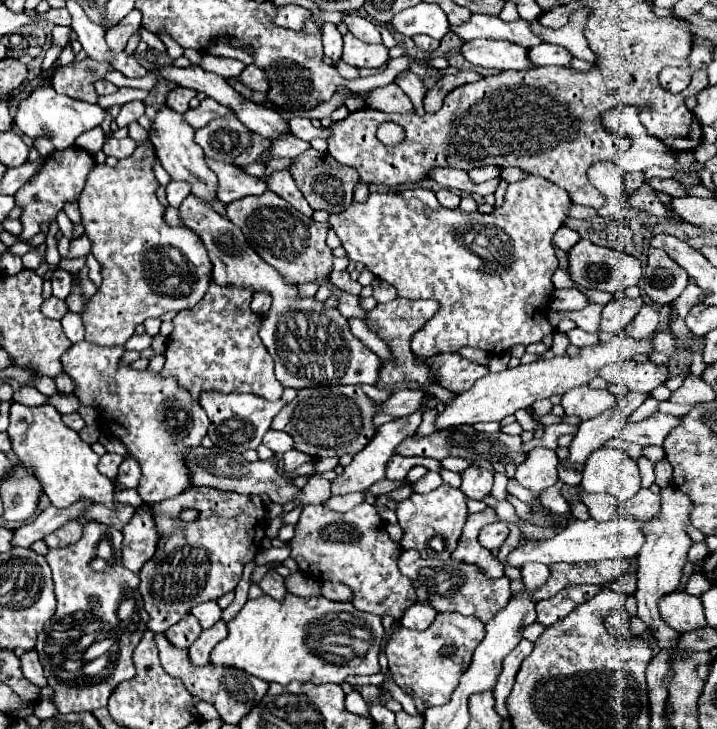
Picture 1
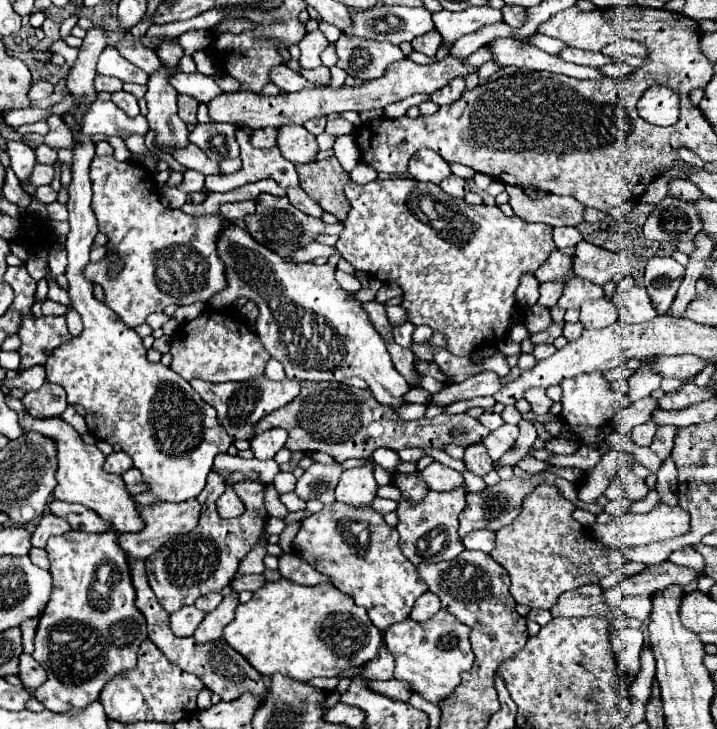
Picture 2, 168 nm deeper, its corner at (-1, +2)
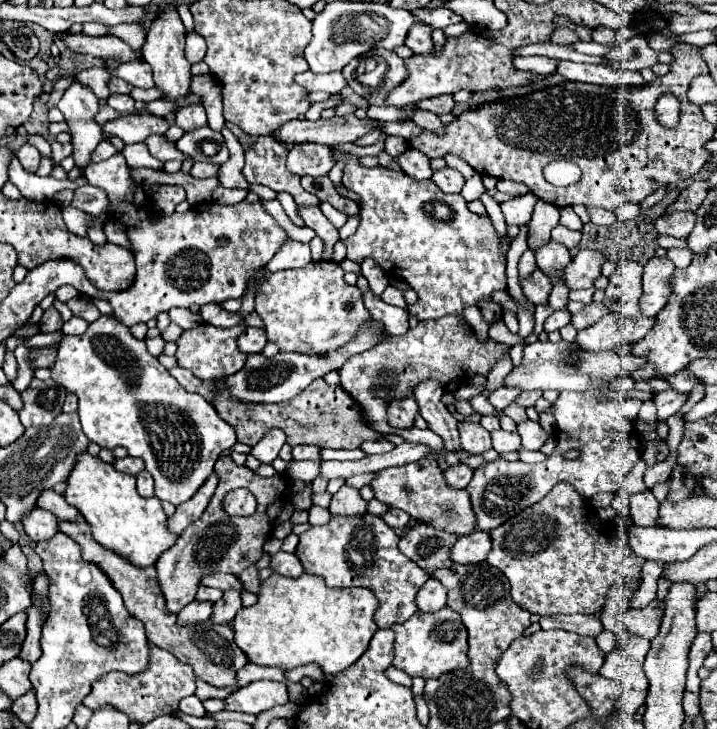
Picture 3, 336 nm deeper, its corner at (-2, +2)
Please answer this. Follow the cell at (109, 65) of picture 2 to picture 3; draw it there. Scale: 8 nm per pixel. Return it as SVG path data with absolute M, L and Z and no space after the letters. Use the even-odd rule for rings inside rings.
M134 60L134 62L126 62L126 64L120 64L118 68L110 70L112 76L118 76L118 78L124 78L128 80L132 86L136 88L154 88L154 80L152 80L152 68L148 62L144 60Z

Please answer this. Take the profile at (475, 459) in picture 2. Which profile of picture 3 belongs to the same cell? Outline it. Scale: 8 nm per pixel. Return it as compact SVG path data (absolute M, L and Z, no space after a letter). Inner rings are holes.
M460 420L458 432L460 432L462 448L466 452L482 454L486 448L490 448L490 432L484 430L480 424L474 424L474 422L468 422L468 420Z

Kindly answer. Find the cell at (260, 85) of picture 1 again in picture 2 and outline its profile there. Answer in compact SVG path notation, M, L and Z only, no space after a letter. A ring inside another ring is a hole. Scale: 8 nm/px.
M273 66L269 72L269 80L281 88L283 92L299 92L303 88L315 88L315 84L311 84L309 80L305 80L303 76L299 76L293 68L289 66Z

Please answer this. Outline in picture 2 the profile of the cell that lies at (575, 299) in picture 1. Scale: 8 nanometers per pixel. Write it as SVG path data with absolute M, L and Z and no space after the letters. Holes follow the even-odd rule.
M543 282L539 286L539 300L537 304L539 306L545 306L545 308L553 308L555 302L563 296L563 290L565 290L565 284L563 282Z

